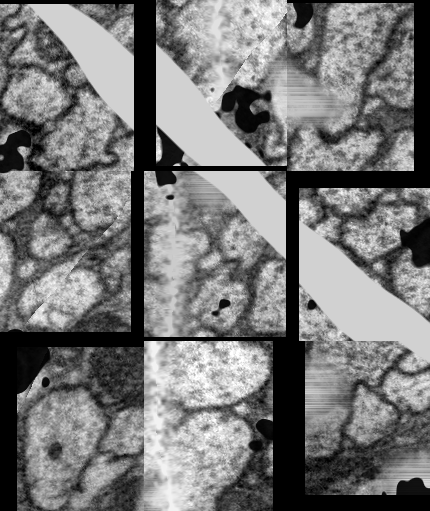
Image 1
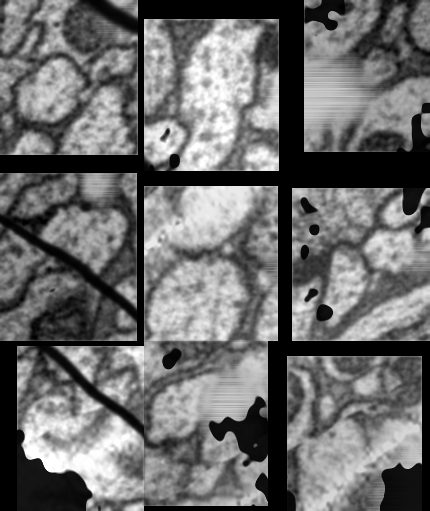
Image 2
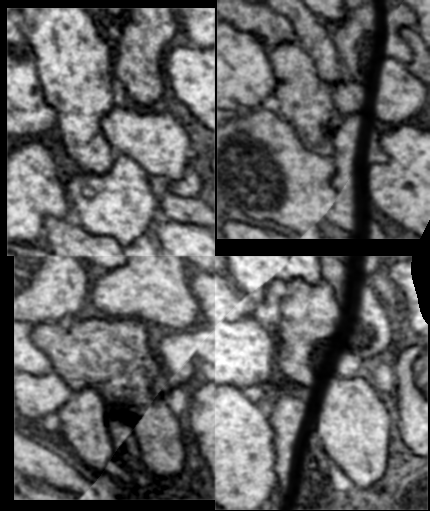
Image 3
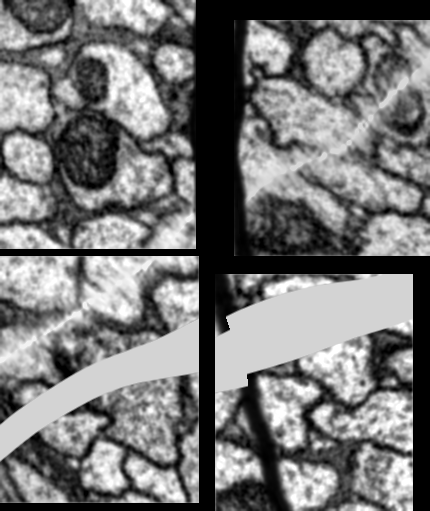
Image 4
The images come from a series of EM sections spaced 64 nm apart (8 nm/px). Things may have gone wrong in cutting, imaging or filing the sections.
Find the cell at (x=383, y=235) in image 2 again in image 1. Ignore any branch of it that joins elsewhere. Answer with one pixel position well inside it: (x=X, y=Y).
(x=411, y=392)

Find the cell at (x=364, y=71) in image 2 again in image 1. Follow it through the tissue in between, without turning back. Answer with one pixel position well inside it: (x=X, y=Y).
(x=47, y=239)

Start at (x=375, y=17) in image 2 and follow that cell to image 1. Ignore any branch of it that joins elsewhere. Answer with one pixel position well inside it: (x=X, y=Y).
(x=1, y=180)

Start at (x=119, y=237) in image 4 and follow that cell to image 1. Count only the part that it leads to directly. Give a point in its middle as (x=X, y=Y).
(x=199, y=371)

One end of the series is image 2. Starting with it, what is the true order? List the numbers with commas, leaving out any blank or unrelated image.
2, 3, 4, 1

